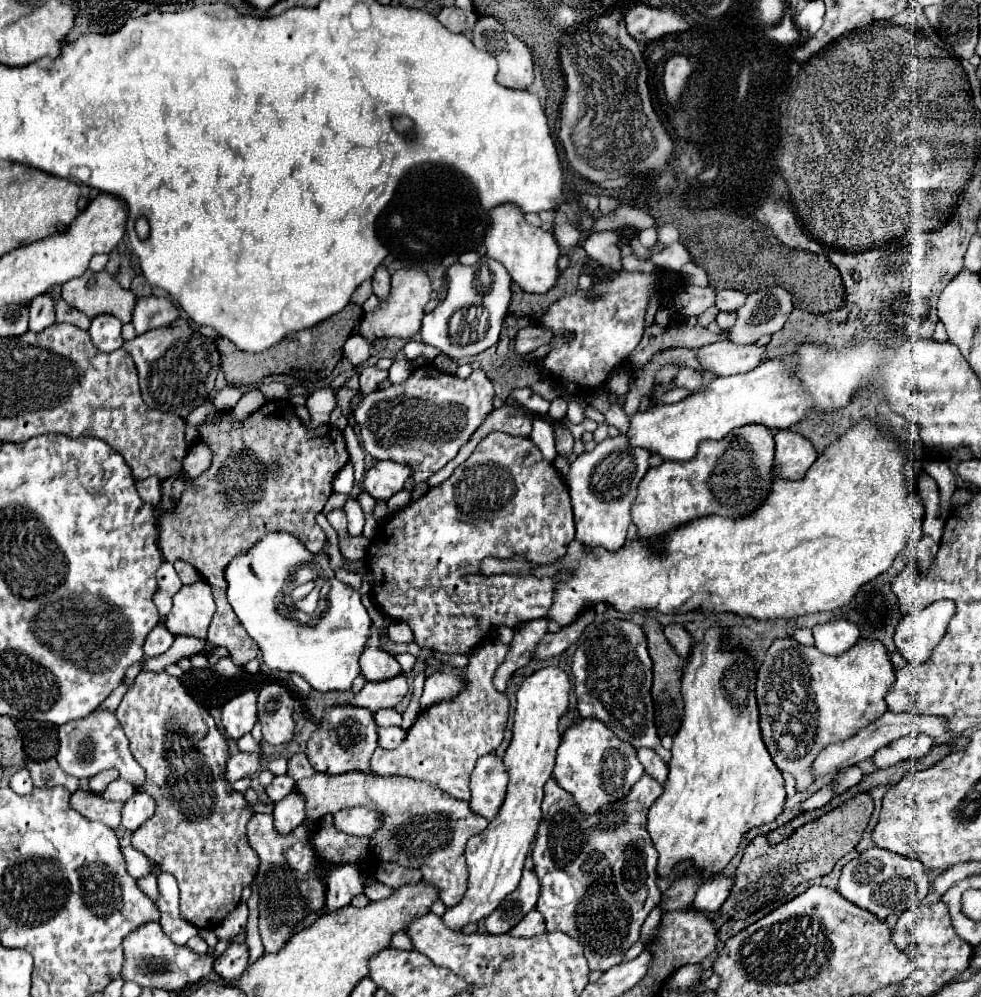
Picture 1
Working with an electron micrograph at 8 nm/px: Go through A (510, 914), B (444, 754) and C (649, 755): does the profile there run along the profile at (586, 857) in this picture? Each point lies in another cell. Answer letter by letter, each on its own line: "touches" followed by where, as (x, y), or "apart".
A: touches (539, 887)
B: apart
C: touches (654, 777)

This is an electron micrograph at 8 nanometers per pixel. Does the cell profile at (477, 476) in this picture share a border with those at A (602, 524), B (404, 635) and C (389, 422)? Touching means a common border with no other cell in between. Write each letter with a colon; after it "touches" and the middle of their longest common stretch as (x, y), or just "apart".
A: touches (571, 507)
B: touches (406, 625)
C: touches (421, 495)

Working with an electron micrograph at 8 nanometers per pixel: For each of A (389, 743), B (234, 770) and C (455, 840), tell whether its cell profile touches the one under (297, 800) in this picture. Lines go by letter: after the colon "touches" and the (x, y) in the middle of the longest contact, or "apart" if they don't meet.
A: apart
B: apart
C: touches (304, 801)

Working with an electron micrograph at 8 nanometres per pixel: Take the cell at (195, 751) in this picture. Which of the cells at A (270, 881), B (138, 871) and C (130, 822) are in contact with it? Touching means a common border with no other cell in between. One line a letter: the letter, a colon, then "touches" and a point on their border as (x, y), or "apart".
A: touches (250, 844)
B: touches (144, 855)
C: touches (154, 810)

